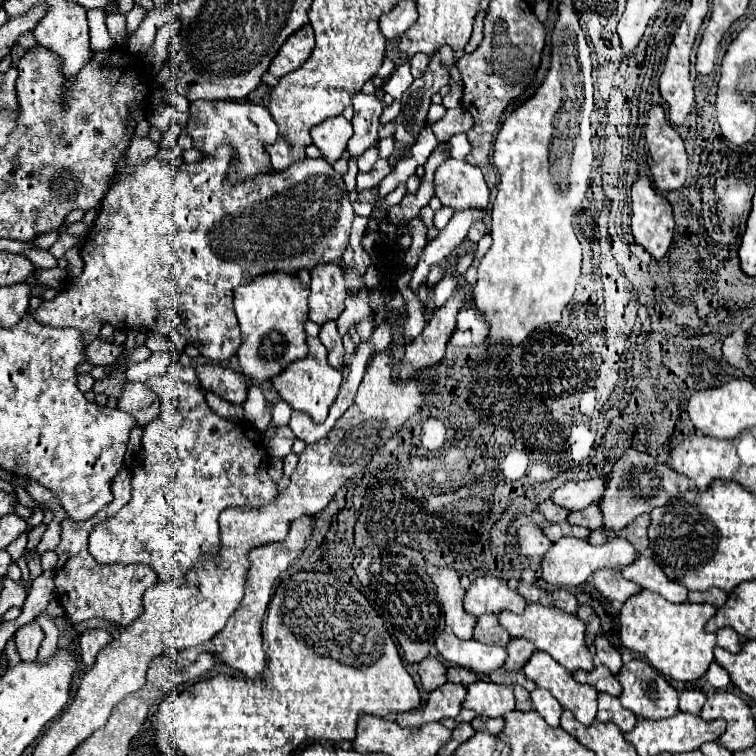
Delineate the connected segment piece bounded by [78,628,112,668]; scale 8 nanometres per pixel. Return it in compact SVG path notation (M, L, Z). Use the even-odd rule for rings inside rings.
M102 628L86 630L86 632L80 636L80 640L78 640L82 664L84 664L86 668L90 668L90 666L96 662L96 654L100 652L100 648L106 646L110 640L112 640L112 636L110 636L108 630L102 630Z

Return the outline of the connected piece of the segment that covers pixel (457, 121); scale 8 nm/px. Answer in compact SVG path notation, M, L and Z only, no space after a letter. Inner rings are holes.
M462 106L458 108L452 108L446 112L444 118L440 118L436 122L436 138L438 142L448 142L448 138L452 134L460 134L460 132L468 132L472 128L472 120L470 120L470 114L464 112Z

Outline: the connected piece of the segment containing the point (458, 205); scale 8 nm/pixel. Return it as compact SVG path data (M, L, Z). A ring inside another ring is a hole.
M448 158L438 166L434 194L452 210L488 210L490 190L484 176L478 166L472 166L466 160Z

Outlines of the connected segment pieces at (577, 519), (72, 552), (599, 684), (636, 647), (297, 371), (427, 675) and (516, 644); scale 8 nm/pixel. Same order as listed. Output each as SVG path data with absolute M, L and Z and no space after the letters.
M592 504L590 508L584 508L582 512L572 512L572 514L570 514L570 524L586 526L586 528L590 528L590 530L604 528L604 518L602 518L600 506Z
M122 466L122 470L118 472L118 476L112 482L114 500L106 508L102 508L96 516L92 516L90 520L82 520L82 522L76 522L72 518L62 520L62 534L60 534L62 540L56 546L56 554L60 558L56 564L54 584L56 584L56 600L64 606L66 618L70 620L70 624L78 624L78 622L84 622L90 618L104 618L104 620L116 622L120 626L128 626L142 614L142 594L146 592L146 588L154 586L158 580L156 572L142 566L142 564L102 566L88 552L90 530L98 522L104 522L106 518L114 516L124 504L128 504L128 500L130 500L130 478L132 478L130 470L126 466Z
M596 664L596 668L592 672L576 670L574 672L574 680L580 682L580 684L590 684L598 692L606 692L610 696L620 696L620 692L622 692L620 682L616 680L616 676L604 664Z
M640 590L638 596L632 596L620 612L620 640L626 648L642 654L648 662L672 680L692 682L706 674L708 666L714 662L714 648L720 646L728 652L740 652L742 640L732 628L724 628L716 634L704 630L706 622L716 614L712 604L672 604L662 596Z
M308 338L306 344L308 344L308 356L304 360L298 360L298 362L292 362L290 366L286 366L278 376L272 378L272 386L278 390L282 400L292 406L292 410L304 412L316 424L322 424L328 418L330 406L334 404L334 400L340 392L342 372L334 370L334 368L330 368L330 364L326 364L326 348L322 346L322 342L318 338Z
M426 658L418 664L418 674L420 674L420 682L422 688L426 692L432 692L436 688L440 688L442 684L446 684L446 666L438 660L438 658Z
M512 638L506 650L508 650L508 658L506 658L504 668L522 670L524 664L530 660L530 656L536 652L536 646L524 638Z

